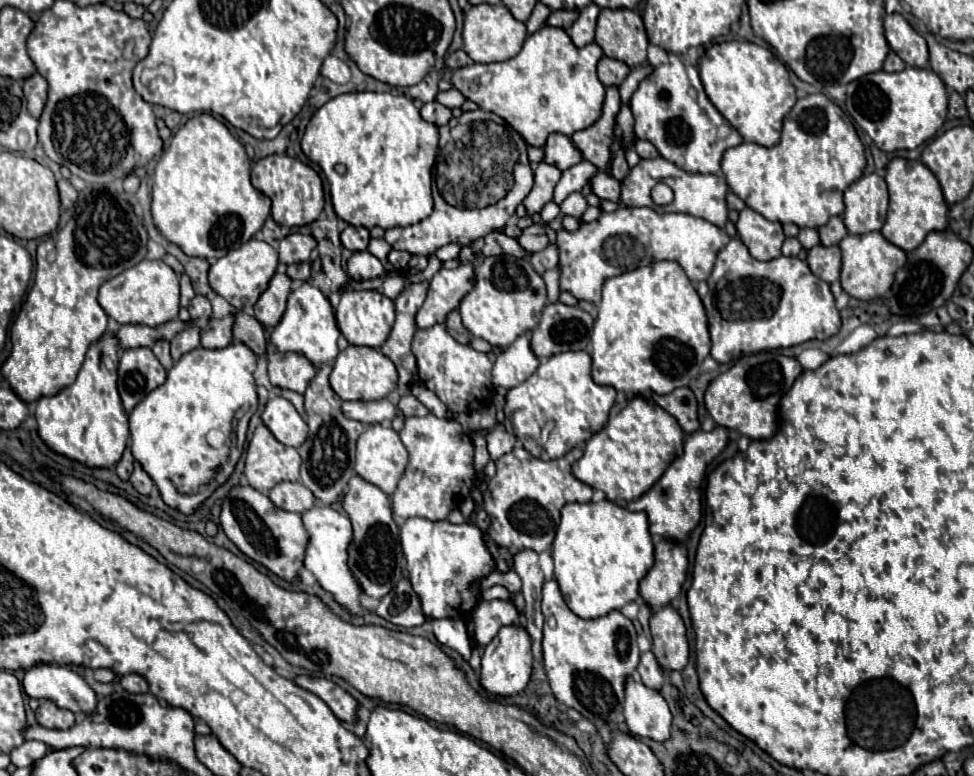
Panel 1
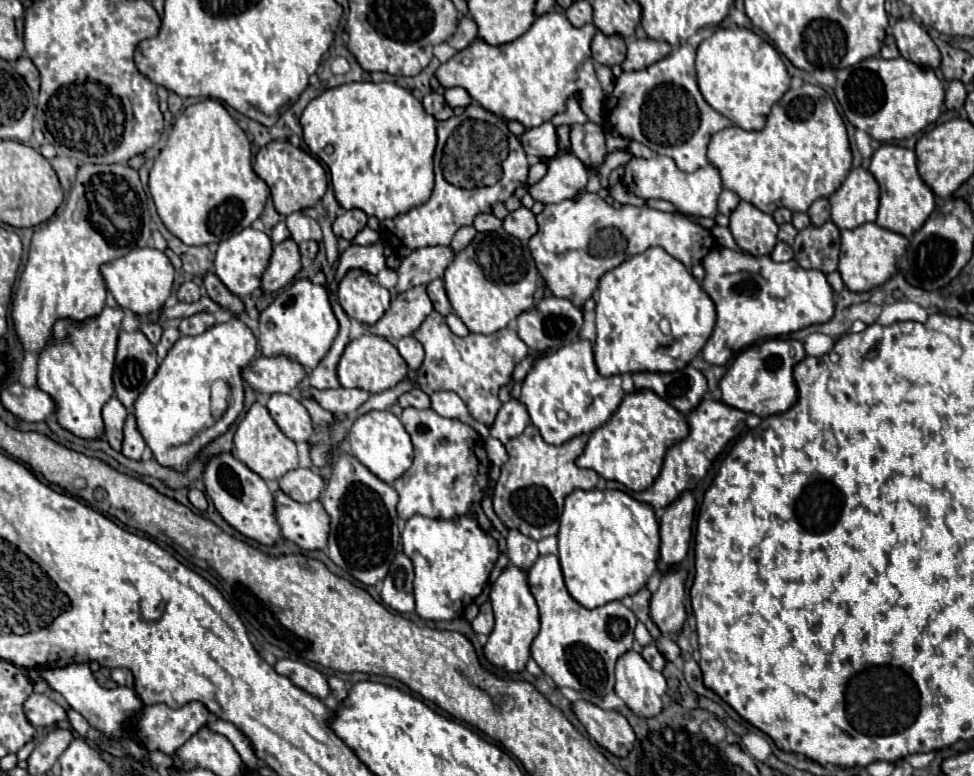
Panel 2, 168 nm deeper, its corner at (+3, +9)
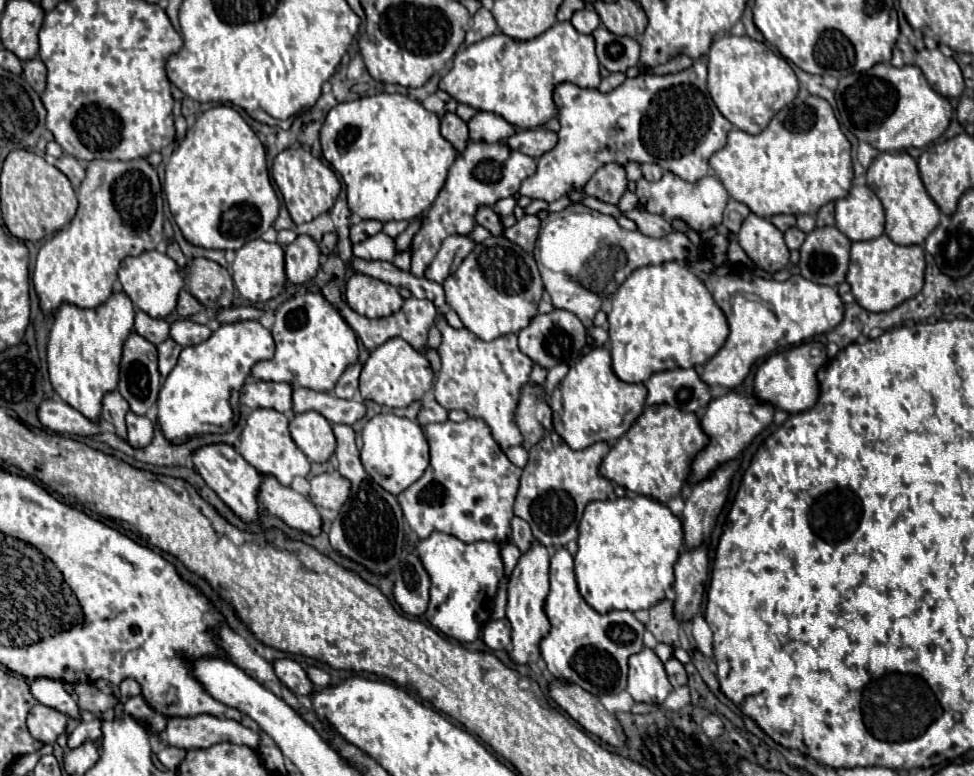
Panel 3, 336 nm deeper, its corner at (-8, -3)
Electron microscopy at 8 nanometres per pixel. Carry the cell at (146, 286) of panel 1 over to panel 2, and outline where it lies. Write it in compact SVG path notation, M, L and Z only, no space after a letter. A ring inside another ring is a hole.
M154 247L132 249L128 255L102 265L100 273L106 281L106 289L114 295L118 307L124 311L132 311L136 315L148 315L160 311L172 293L174 267L166 257L166 253Z

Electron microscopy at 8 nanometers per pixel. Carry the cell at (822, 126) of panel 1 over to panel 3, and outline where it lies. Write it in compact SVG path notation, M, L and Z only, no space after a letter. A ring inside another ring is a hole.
M807 95L803 99L795 97L769 121L769 125L759 135L749 135L741 129L731 129L727 135L727 145L711 155L709 167L715 171L715 175L721 179L733 199L745 203L755 215L765 219L779 213L813 215L819 211L821 205L845 197L853 181L851 145L841 133L831 105L815 95Z

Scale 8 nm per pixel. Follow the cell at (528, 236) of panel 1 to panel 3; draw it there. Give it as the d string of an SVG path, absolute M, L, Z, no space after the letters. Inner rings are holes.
M525 215L513 227L503 231L503 235L509 241L517 243L525 251L533 251L535 241L537 241L537 233L539 233L539 217L537 215Z

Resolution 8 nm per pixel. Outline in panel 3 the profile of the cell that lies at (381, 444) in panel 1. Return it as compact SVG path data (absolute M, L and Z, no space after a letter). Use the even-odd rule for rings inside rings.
M375 415L363 427L363 447L361 447L361 461L365 471L391 495L399 495L411 483L415 483L429 465L429 445L421 425L407 417L389 415Z

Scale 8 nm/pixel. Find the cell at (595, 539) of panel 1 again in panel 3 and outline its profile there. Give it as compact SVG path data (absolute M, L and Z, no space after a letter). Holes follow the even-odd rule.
M645 495L591 501L579 525L575 575L583 599L599 613L613 609L651 609L673 585L673 565L683 545L681 519Z

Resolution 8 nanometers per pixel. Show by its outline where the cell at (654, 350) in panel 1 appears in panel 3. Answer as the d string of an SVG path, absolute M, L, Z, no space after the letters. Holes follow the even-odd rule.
M675 261L635 269L617 289L611 303L609 337L613 371L625 383L645 383L653 373L665 369L701 367L723 347L727 335L729 335L727 319L713 301L703 281L687 265L679 265Z

